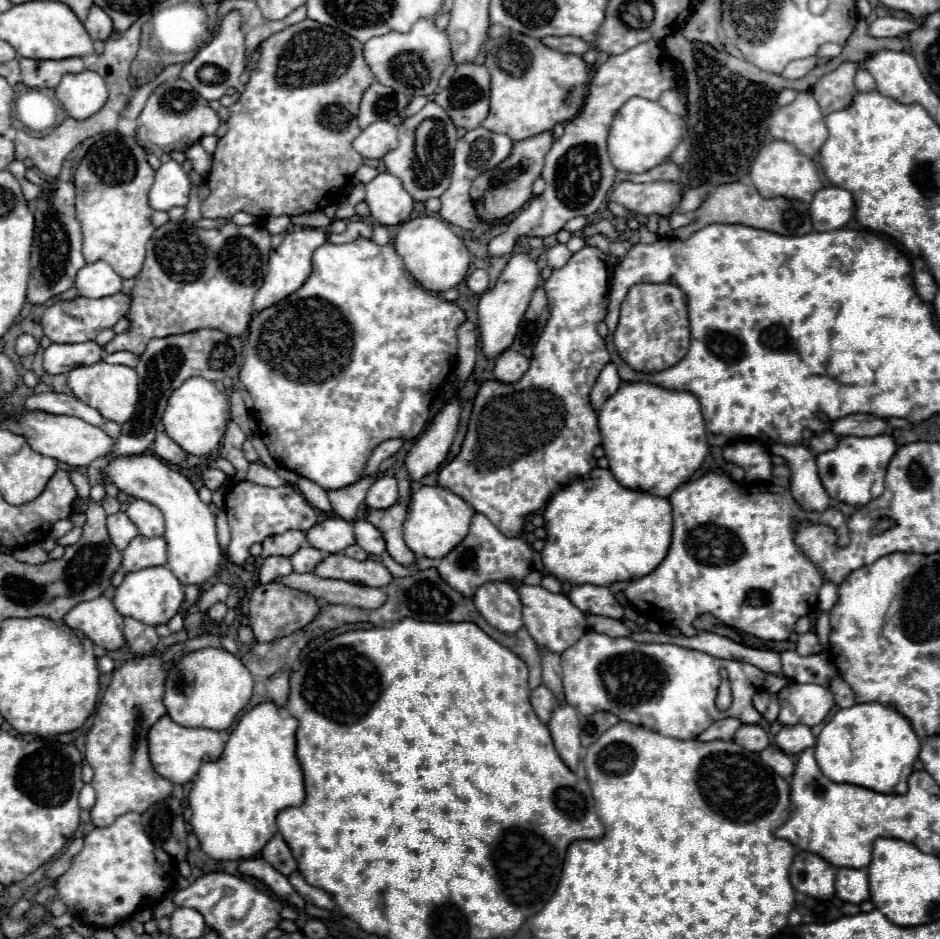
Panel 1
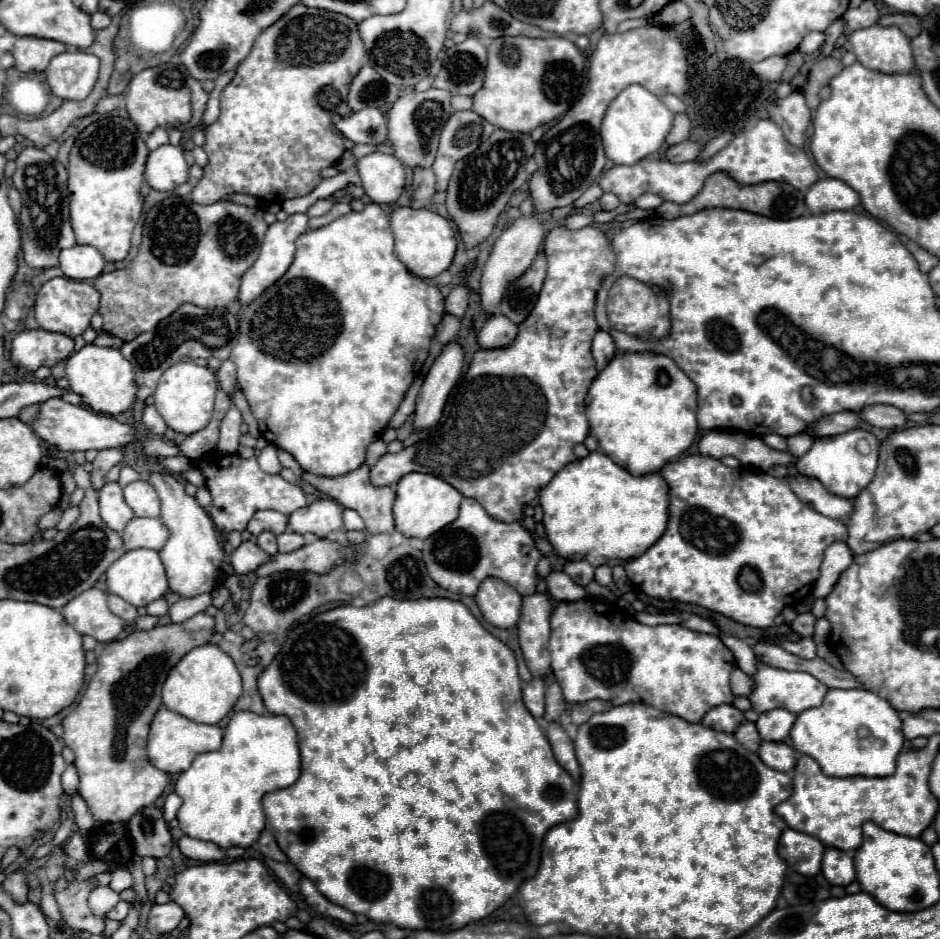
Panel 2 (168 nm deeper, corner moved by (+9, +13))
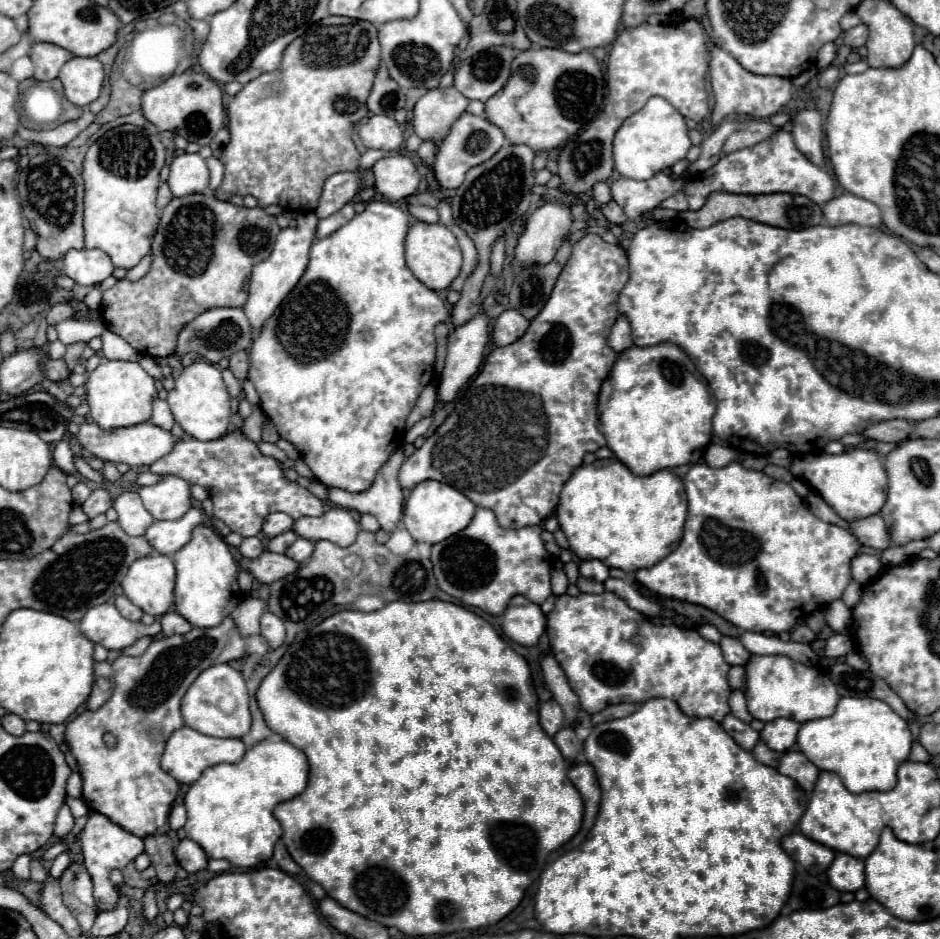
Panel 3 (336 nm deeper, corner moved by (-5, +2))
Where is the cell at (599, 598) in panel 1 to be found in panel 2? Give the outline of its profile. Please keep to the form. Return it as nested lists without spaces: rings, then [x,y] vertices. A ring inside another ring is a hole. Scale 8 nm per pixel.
[[[576,560],[576,562],[566,562],[564,572],[574,578],[578,584],[586,586],[588,582],[594,580],[594,566],[590,566],[586,560]]]

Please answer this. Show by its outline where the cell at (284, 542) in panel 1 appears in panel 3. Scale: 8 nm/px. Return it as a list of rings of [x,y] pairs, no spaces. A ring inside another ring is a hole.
[[[270,513],[262,525],[262,531],[268,539],[280,535],[280,533],[286,533],[286,531],[292,531],[294,527],[294,519],[288,517],[286,513]]]

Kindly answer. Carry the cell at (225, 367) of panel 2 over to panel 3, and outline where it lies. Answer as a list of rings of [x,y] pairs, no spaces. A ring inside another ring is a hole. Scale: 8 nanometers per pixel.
[[[236,353],[236,357],[230,357],[230,371],[238,381],[244,381],[248,377],[248,355]]]

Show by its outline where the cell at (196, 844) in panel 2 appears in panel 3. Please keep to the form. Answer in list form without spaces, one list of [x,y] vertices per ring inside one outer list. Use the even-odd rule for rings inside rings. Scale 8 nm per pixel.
[[[182,839],[176,847],[176,859],[188,873],[198,873],[208,869],[208,857],[204,849],[192,839]]]

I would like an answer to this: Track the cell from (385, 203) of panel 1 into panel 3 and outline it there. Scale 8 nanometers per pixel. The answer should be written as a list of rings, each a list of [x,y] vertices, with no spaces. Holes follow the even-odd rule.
[[[406,155],[396,157],[384,157],[374,167],[374,179],[376,179],[376,191],[386,201],[402,201],[418,191],[420,175],[416,165]]]

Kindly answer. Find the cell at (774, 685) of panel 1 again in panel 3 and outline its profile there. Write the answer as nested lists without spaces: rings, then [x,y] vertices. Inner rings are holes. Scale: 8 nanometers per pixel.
[[[722,637],[720,647],[722,647],[722,653],[724,653],[724,659],[730,665],[746,665],[748,659],[750,659],[750,651],[734,637]]]

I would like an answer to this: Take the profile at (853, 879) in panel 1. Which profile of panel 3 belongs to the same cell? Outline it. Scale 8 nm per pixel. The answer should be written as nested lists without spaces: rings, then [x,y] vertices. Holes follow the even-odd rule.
[[[836,853],[834,863],[828,867],[830,885],[838,891],[858,891],[864,887],[864,863],[852,855]]]

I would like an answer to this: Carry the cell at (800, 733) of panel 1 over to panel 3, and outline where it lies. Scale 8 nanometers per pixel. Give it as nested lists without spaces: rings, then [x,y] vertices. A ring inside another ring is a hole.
[[[776,719],[766,723],[766,727],[760,733],[760,739],[774,751],[784,753],[796,745],[796,737],[800,731],[800,723],[792,719]]]

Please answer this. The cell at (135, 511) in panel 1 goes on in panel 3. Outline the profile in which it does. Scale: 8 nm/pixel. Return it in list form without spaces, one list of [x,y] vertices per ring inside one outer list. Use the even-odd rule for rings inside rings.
[[[166,475],[164,481],[148,487],[140,487],[140,499],[146,511],[158,521],[172,521],[184,517],[184,513],[192,507],[190,483]]]

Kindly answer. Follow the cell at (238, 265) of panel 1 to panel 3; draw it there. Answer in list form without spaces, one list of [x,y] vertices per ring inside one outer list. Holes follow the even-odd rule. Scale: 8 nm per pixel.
[[[188,195],[172,199],[162,209],[160,227],[152,241],[154,261],[146,277],[136,283],[118,281],[102,295],[102,319],[108,329],[126,339],[138,353],[146,357],[168,357],[176,347],[182,325],[210,307],[242,307],[248,299],[248,281],[252,267],[266,261],[274,249],[280,227],[276,217],[266,215],[262,207],[234,207],[230,201],[218,201],[212,195]]]

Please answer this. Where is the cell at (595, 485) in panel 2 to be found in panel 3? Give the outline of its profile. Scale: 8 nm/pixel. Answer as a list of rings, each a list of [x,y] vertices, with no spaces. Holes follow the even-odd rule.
[[[616,457],[582,465],[566,481],[556,507],[570,549],[582,559],[600,559],[609,568],[636,571],[662,561],[680,543],[686,521],[682,481],[670,471],[634,477]]]

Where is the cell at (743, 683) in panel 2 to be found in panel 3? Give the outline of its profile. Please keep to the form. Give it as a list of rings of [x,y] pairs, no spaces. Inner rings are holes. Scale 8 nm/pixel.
[[[732,667],[728,673],[728,681],[730,681],[732,689],[744,691],[746,689],[746,669],[744,667]]]

